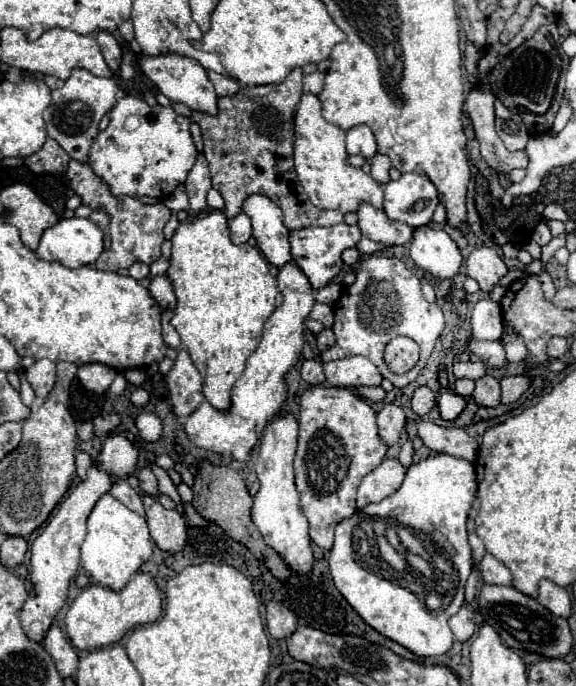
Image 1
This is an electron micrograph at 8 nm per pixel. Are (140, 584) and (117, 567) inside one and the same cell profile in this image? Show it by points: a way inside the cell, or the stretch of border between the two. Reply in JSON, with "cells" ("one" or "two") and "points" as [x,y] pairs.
{"cells":"two","points":[[92,583],[98,583],[99,585],[111,588],[113,591],[120,592],[122,588],[128,585],[131,577],[143,569]]}

